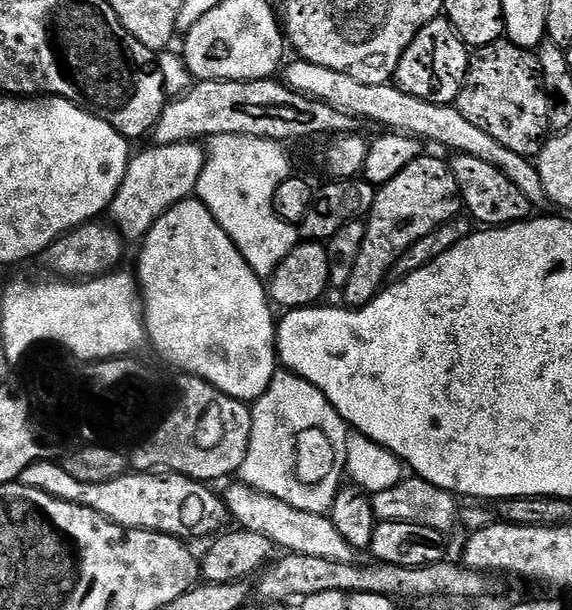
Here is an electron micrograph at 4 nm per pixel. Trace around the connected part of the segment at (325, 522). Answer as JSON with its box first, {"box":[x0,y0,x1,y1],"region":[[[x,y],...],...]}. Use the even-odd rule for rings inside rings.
{"box":[222,482,359,563],"region":[[[233,482],[233,487],[222,491],[224,506],[227,507],[229,516],[237,519],[239,526],[250,533],[262,533],[262,537],[270,537],[270,541],[277,548],[285,547],[285,552],[306,557],[322,557],[326,561],[340,561],[342,563],[354,563],[359,560],[359,550],[334,529],[331,518],[328,515],[315,515],[294,509],[286,505],[286,501],[278,501],[274,496],[261,491],[255,491],[253,487],[247,487],[245,483]]]}

